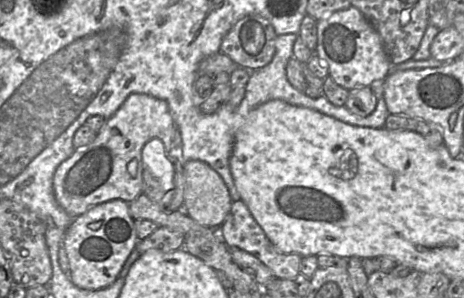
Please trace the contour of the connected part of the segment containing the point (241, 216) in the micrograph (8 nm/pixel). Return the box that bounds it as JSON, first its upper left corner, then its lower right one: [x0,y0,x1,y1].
[219,199,302,279]

